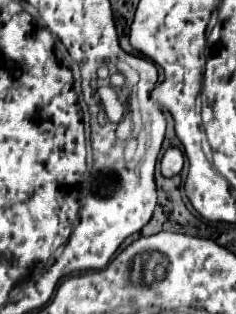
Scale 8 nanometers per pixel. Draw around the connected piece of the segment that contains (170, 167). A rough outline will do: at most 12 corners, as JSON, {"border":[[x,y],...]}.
{"border":[[169,147],[161,159],[163,177],[177,175],[185,163],[177,147]]}

